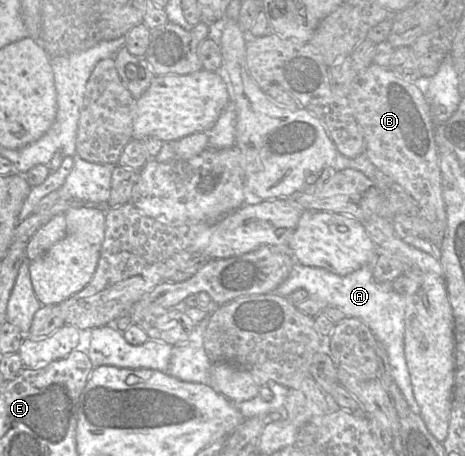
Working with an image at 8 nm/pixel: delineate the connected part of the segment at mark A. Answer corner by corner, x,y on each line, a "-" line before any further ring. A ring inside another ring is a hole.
295,261
287,279
273,292
283,297
289,297
294,291
304,289
308,297
318,299
339,308
346,317
354,317
368,325
376,339
384,346
392,376
400,389
410,409
419,413
419,406
414,397
410,373
408,370
405,348
405,298
395,292
391,283
376,283
373,279
372,265
362,268
345,276
336,275
326,269
302,265

